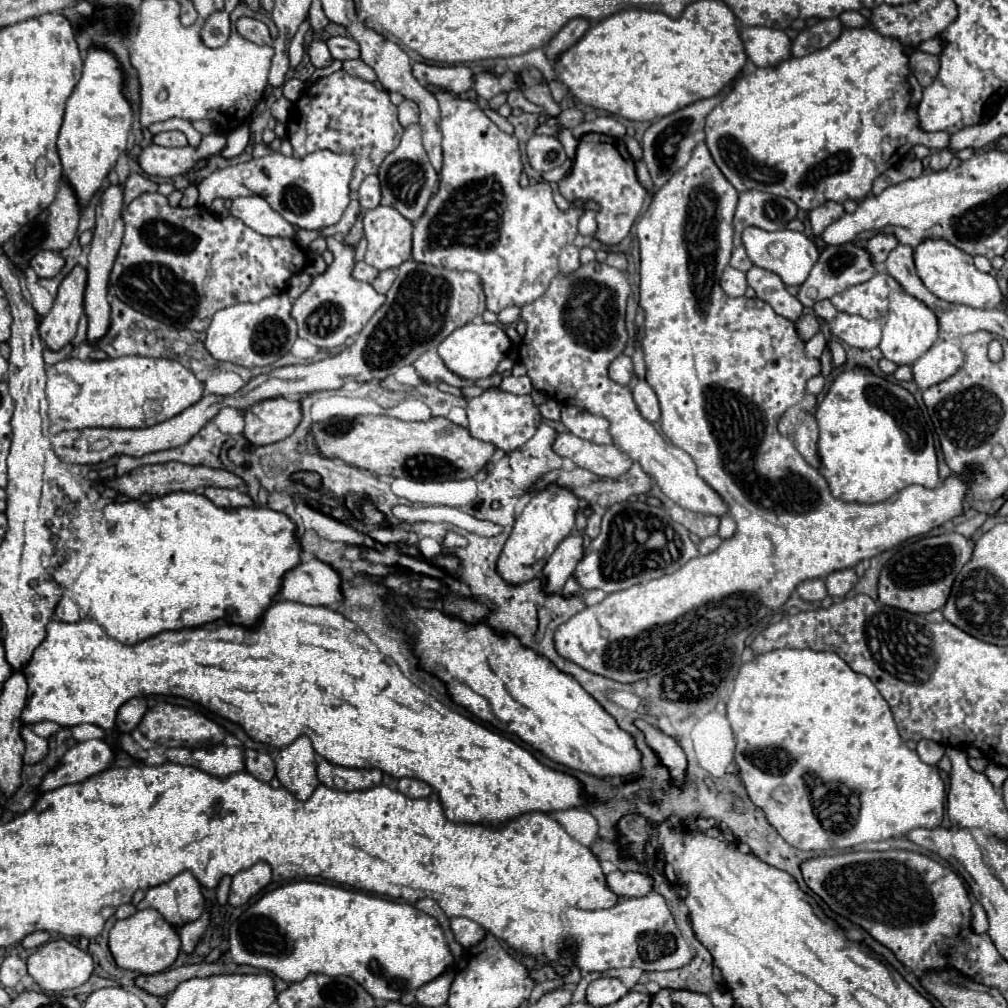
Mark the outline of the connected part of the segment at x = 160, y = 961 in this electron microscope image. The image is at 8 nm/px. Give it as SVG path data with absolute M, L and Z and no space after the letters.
M143 909L143 911L137 911L135 915L131 915L123 921L117 921L111 927L109 949L115 957L115 963L121 969L153 975L153 973L161 973L161 971L169 969L175 963L175 959L181 951L181 941L179 941L175 927L171 923L167 923L159 911Z

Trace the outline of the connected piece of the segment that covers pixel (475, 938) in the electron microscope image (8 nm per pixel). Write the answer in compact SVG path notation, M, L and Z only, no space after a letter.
M451 917L449 927L451 927L455 941L465 949L471 945L477 945L487 935L487 931L479 923L465 919L465 917Z

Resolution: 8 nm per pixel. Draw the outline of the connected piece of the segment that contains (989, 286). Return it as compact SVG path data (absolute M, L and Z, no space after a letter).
M925 239L915 247L915 269L923 285L943 301L961 303L979 309L993 309L1001 303L1001 291L993 275L981 273L973 265L973 257L957 249L945 239Z

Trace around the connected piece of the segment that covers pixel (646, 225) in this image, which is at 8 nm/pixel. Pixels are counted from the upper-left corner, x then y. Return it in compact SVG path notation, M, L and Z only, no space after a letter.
M699 143L695 147L695 153L691 155L691 161L683 169L679 169L679 173L675 173L675 177L671 177L671 181L667 181L667 185L663 189L659 189L659 193L653 195L653 201L651 201L649 209L645 211L645 215L637 223L637 239L639 239L639 247L641 247L639 305L645 311L645 325L643 325L643 329L645 329L643 353L645 353L645 365L647 365L645 381L653 387L653 391L659 397L663 433L669 437L669 441L675 447L681 447L683 451L687 451L693 457L699 477L703 477L727 501L729 515L737 523L737 533L731 539L723 541L721 547L715 553L709 553L705 557L695 557L671 575L663 575L663 577L651 579L647 583L633 585L631 589L611 593L601 603L597 603L593 607L585 607L581 613L573 615L569 621L565 621L563 625L557 627L557 631L555 631L555 649L563 659L569 659L569 661L577 663L579 667L583 667L583 669L587 669L595 675L603 675L603 677L619 681L619 683L637 683L637 681L649 679L649 677L661 673L665 667L669 667L677 661L683 661L689 655L697 655L703 649L711 647L713 639L715 639L715 643L719 643L725 637L731 637L731 635L739 633L739 627L743 631L749 625L755 625L757 621L761 621L771 611L779 609L789 599L789 595L793 593L793 589L799 583L803 583L807 579L823 579L833 571L855 567L859 561L871 559L871 557L903 543L905 539L929 533L933 527L939 527L941 523L953 519L955 515L959 515L963 511L963 497L967 493L967 483L965 483L965 477L959 477L959 475L951 475L937 489L923 489L921 485L905 487L903 491L895 493L891 499L885 499L885 501L875 503L875 505L841 501L841 499L831 495L825 477L803 459L803 455L795 449L793 441L779 433L779 429L777 429L779 417L789 407L799 405L799 401L805 397L807 381L815 375L821 375L821 361L819 359L809 359L805 355L805 343L799 339L799 335L795 331L795 323L781 317L781 315L777 315L771 309L771 305L767 305L761 299L747 299L747 297L733 299L733 297L725 295L725 291L721 289L719 277L721 277L725 265L729 263L731 249L733 249L733 213L735 213L737 197L739 197L739 193L723 177L723 173L719 173L719 167L715 165L715 161L711 161L711 153L707 153L707 147L703 143Z

